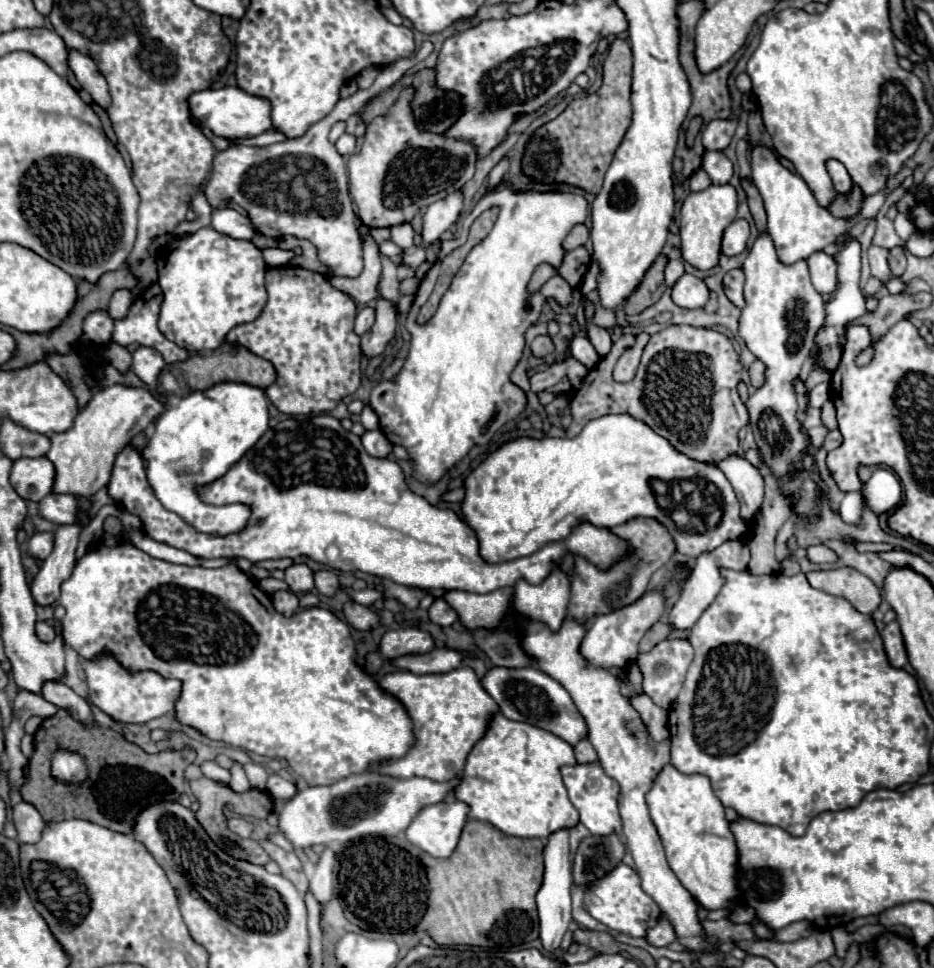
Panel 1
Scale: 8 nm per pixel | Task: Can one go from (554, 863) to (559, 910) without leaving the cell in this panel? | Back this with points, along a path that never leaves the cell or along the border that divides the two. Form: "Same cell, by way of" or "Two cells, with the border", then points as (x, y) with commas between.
Same cell, by way of (557, 910)

